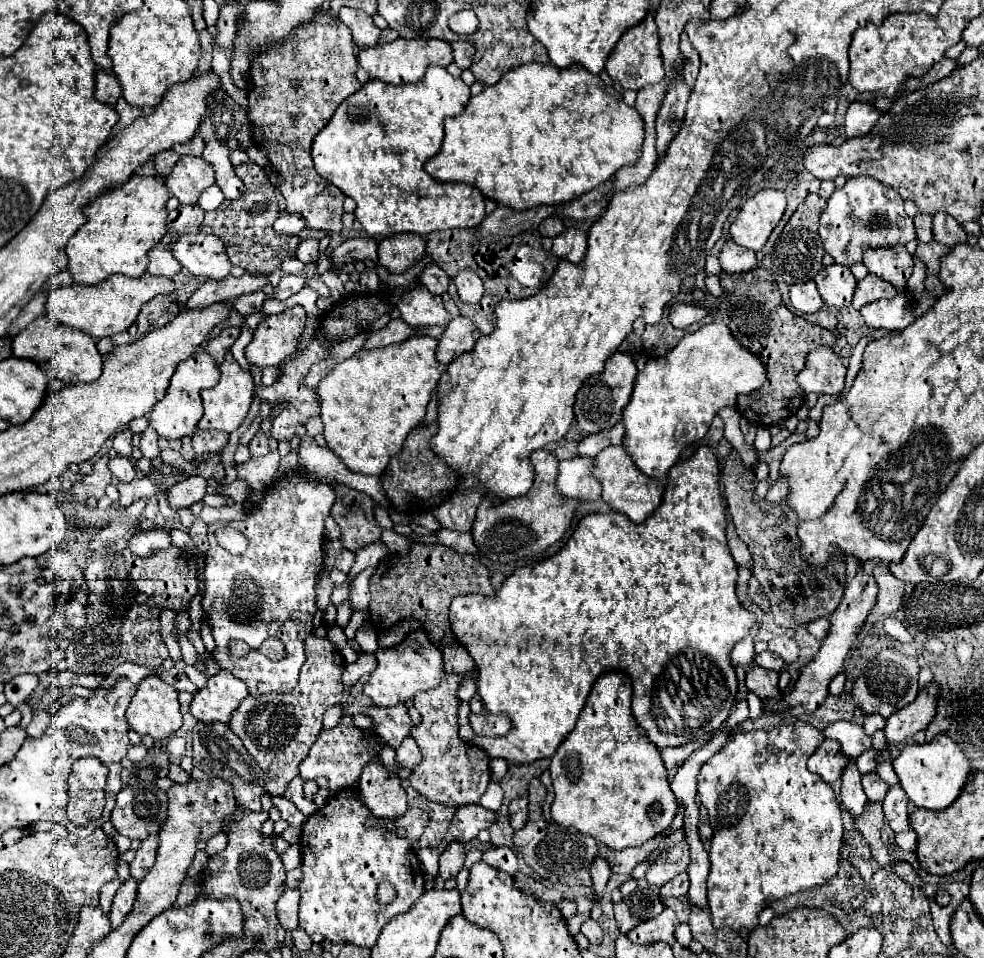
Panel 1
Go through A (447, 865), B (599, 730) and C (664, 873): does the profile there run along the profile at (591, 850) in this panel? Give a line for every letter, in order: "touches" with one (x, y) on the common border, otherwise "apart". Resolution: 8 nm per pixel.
A: apart
B: touches (578, 830)
C: apart

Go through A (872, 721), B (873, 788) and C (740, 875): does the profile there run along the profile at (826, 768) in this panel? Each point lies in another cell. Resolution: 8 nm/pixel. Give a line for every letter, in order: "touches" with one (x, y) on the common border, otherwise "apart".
A: apart
B: apart
C: touches (812, 771)

